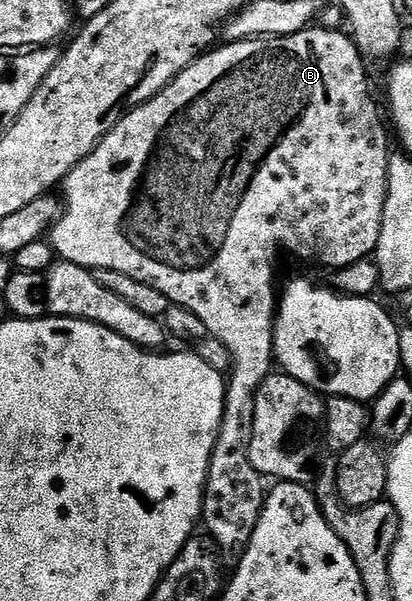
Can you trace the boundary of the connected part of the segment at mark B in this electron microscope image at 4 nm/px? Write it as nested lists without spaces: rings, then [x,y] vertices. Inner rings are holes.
[[[312,25],[307,30],[301,33],[293,33],[285,37],[273,37],[272,39],[242,39],[236,43],[224,42],[223,47],[208,50],[206,53],[193,60],[187,68],[185,68],[179,76],[168,87],[158,91],[153,98],[147,103],[142,103],[139,107],[133,107],[126,115],[122,116],[119,124],[106,135],[100,143],[95,146],[93,153],[89,153],[89,157],[85,157],[78,165],[63,178],[61,184],[61,210],[54,220],[53,226],[49,231],[49,242],[52,252],[62,262],[72,263],[73,265],[81,265],[88,269],[113,269],[117,273],[125,273],[125,277],[133,277],[133,281],[145,281],[145,285],[153,285],[153,289],[165,293],[168,304],[184,307],[189,309],[189,313],[197,313],[197,317],[201,317],[201,325],[205,325],[208,336],[210,338],[221,341],[221,345],[225,345],[231,351],[231,365],[229,378],[226,380],[227,396],[225,397],[225,405],[223,406],[223,424],[219,426],[217,433],[217,441],[213,445],[213,453],[209,461],[209,469],[207,470],[207,484],[203,487],[203,511],[201,514],[202,526],[207,526],[209,534],[215,538],[214,546],[220,552],[228,551],[232,557],[238,556],[243,548],[247,546],[247,540],[251,538],[251,531],[257,525],[259,513],[263,510],[263,501],[265,498],[264,480],[261,478],[259,471],[253,469],[253,465],[247,459],[246,441],[248,432],[245,428],[249,423],[251,409],[254,406],[255,393],[259,386],[265,382],[268,375],[273,371],[273,360],[275,357],[275,340],[273,338],[273,326],[275,324],[275,313],[277,310],[277,287],[275,291],[275,262],[279,259],[279,251],[288,251],[295,259],[304,259],[307,263],[320,263],[323,267],[331,267],[330,269],[338,269],[345,265],[353,265],[353,261],[361,261],[368,257],[374,256],[375,246],[377,245],[377,237],[385,234],[383,225],[383,210],[385,209],[385,201],[387,200],[387,161],[389,158],[389,150],[387,151],[387,131],[383,128],[383,119],[379,116],[379,107],[375,104],[375,99],[371,96],[371,83],[367,80],[367,67],[363,54],[357,49],[355,40],[350,34],[343,31],[330,31],[318,25]]]

